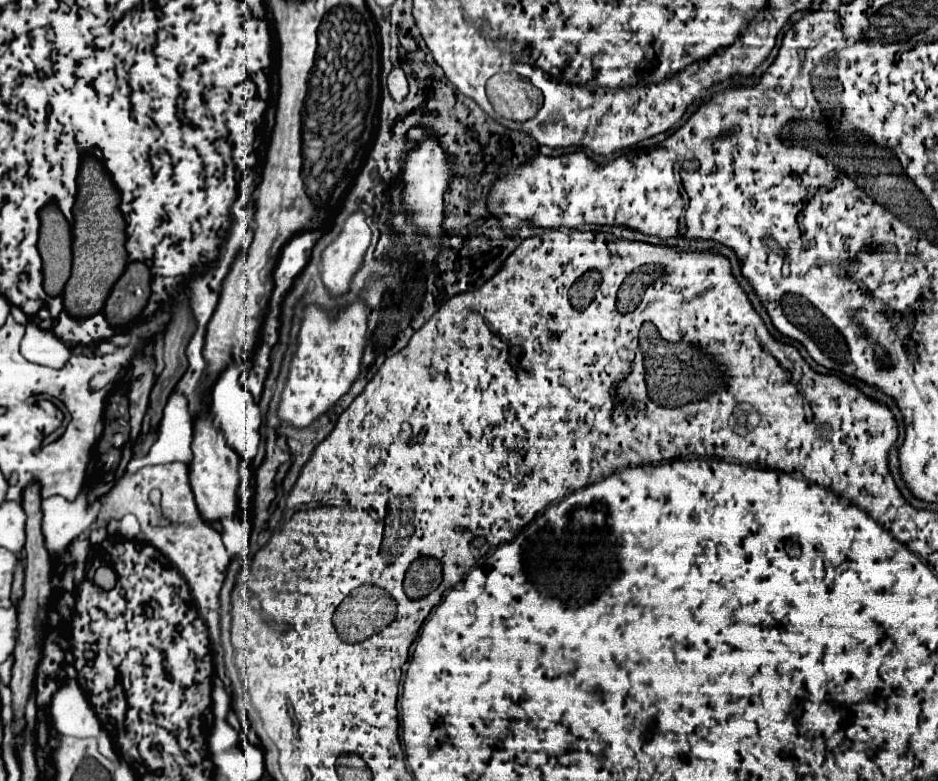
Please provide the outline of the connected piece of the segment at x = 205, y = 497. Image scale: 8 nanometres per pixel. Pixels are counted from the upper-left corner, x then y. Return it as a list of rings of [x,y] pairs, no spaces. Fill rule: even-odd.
[[[202,415],[194,423],[194,439],[192,439],[192,451],[194,459],[190,463],[190,485],[196,495],[196,505],[200,515],[208,521],[220,521],[226,517],[238,517],[238,511],[242,509],[240,499],[240,455],[230,449],[224,441],[224,435],[214,427],[210,415]]]

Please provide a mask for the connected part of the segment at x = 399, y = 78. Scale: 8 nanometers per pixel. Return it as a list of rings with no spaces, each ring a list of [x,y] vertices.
[[[400,67],[392,69],[392,73],[388,75],[388,89],[394,101],[402,101],[408,95],[408,81]]]

